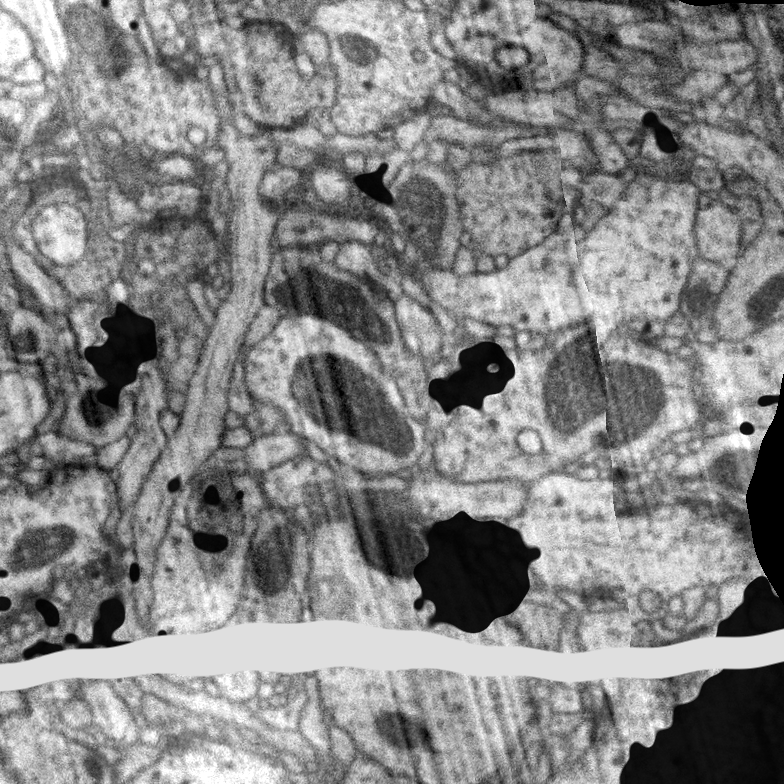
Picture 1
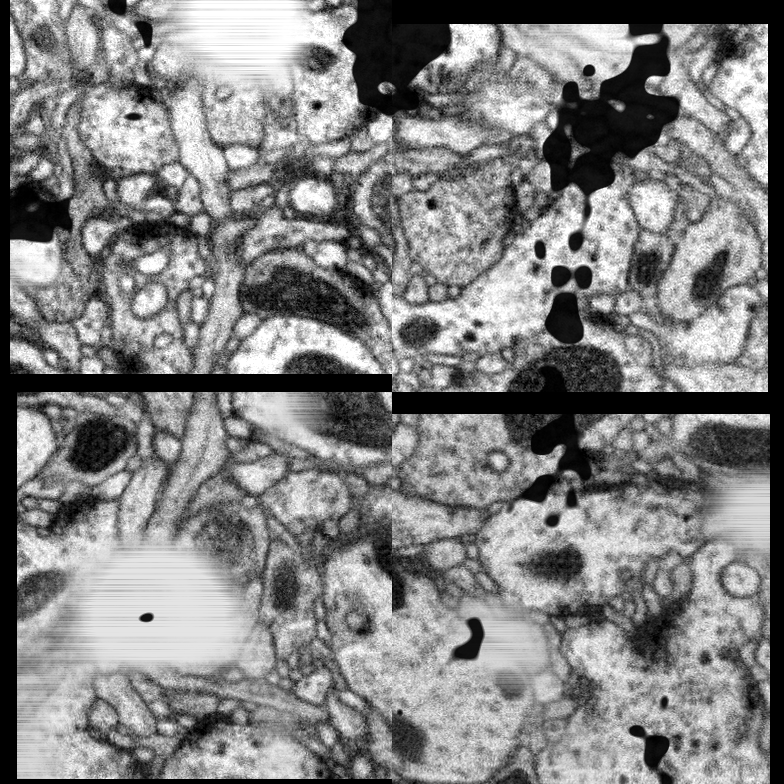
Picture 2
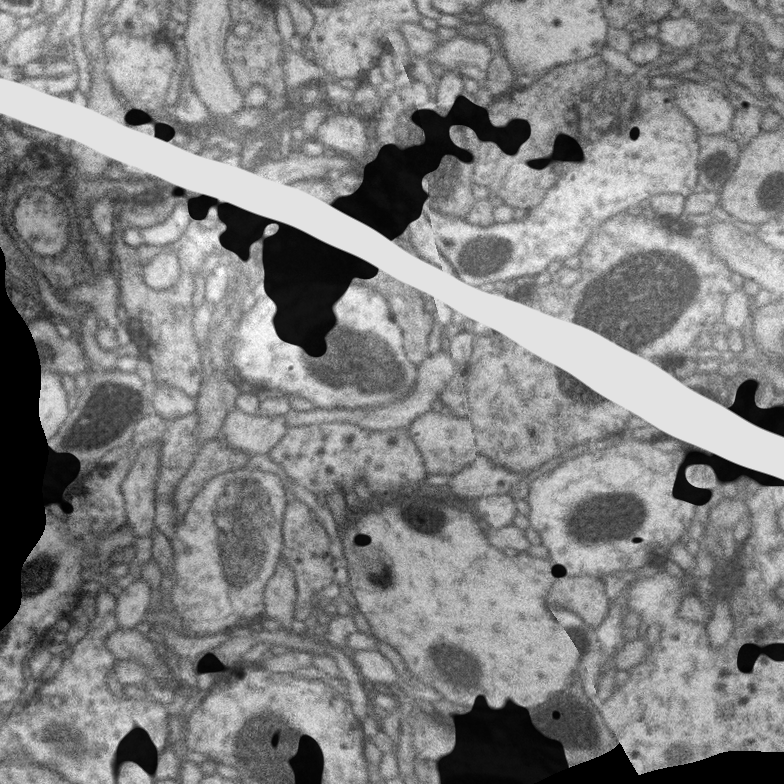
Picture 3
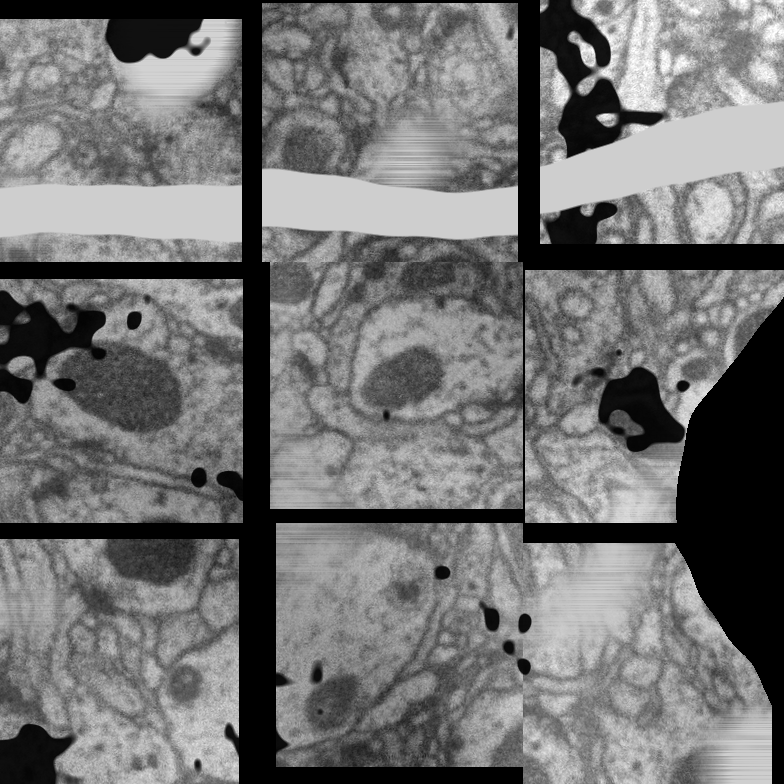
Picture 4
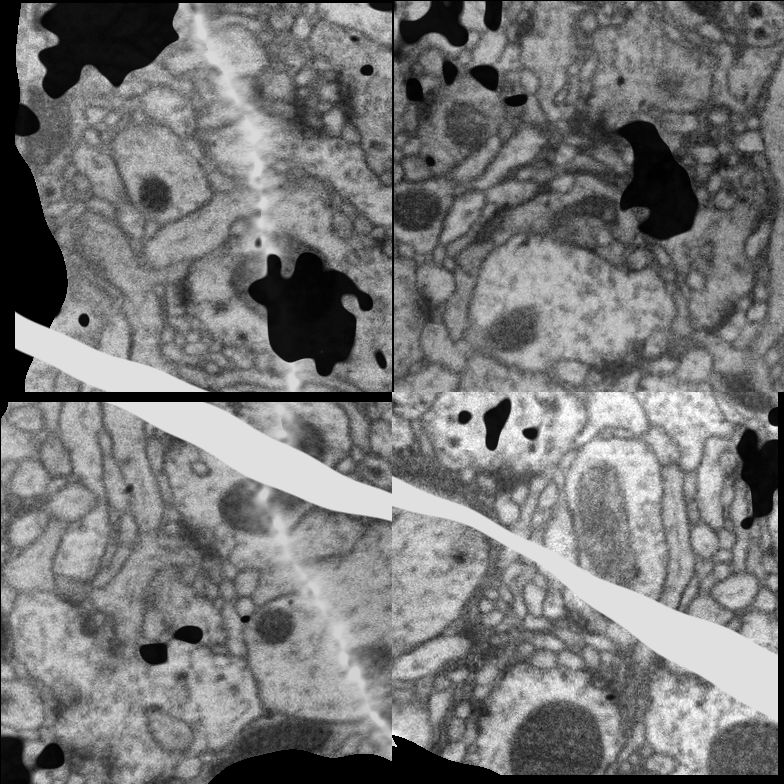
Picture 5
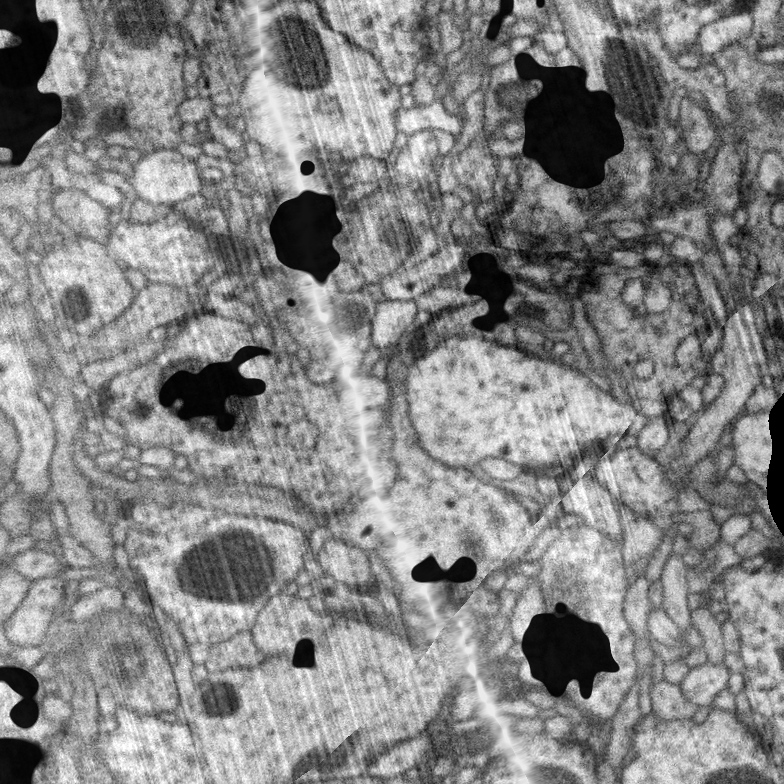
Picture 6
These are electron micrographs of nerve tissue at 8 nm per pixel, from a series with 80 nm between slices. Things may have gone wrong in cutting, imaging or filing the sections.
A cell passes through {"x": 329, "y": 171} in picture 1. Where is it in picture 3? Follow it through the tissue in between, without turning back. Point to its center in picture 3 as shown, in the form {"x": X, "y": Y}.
{"x": 342, "y": 133}

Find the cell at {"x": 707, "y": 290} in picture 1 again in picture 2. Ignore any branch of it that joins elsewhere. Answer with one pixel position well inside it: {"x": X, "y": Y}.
{"x": 650, "y": 254}

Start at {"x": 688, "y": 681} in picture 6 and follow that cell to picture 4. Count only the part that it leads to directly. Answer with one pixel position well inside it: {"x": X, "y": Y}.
{"x": 641, "y": 673}

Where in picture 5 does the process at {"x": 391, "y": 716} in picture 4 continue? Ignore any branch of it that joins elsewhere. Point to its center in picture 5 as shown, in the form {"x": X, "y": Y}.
{"x": 428, "y": 659}

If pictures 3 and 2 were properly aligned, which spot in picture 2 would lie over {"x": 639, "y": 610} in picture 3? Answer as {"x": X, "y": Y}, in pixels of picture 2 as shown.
{"x": 577, "y": 660}

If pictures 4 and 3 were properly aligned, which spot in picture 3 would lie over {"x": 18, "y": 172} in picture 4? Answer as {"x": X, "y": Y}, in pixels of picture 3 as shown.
{"x": 710, "y": 126}

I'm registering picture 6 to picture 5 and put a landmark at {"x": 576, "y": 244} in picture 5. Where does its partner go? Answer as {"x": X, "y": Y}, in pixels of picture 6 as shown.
{"x": 508, "y": 349}

